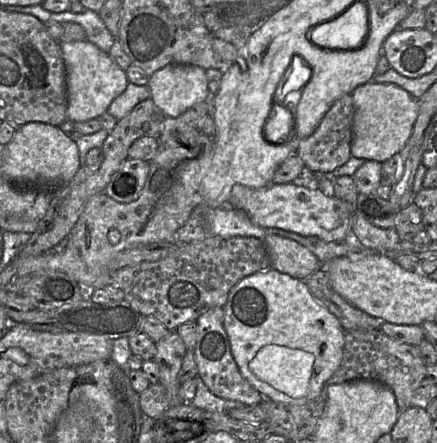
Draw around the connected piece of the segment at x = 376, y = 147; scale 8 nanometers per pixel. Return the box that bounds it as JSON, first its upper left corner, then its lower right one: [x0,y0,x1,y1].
[350,82,418,163]

